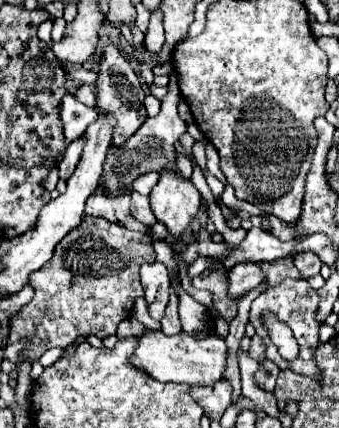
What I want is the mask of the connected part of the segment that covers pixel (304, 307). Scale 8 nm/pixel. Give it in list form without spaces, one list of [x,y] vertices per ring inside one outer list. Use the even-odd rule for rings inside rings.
[[[285,279],[281,281],[279,285],[271,287],[271,291],[265,291],[261,293],[253,305],[251,305],[251,315],[249,315],[249,321],[253,323],[255,331],[263,337],[265,345],[267,345],[267,359],[271,359],[273,363],[279,365],[279,369],[291,369],[291,371],[297,371],[297,373],[303,373],[303,375],[311,375],[311,377],[319,377],[319,371],[315,369],[315,361],[313,361],[313,353],[319,345],[319,327],[321,323],[315,319],[315,313],[317,313],[317,307],[319,307],[319,293],[305,281],[305,279]],[[269,311],[273,313],[279,321],[283,321],[295,335],[297,343],[299,343],[299,357],[295,361],[285,361],[277,347],[273,345],[269,333],[267,333],[265,325],[263,325],[263,313]]]

